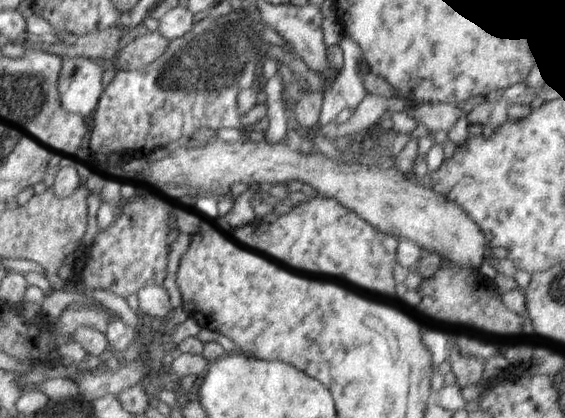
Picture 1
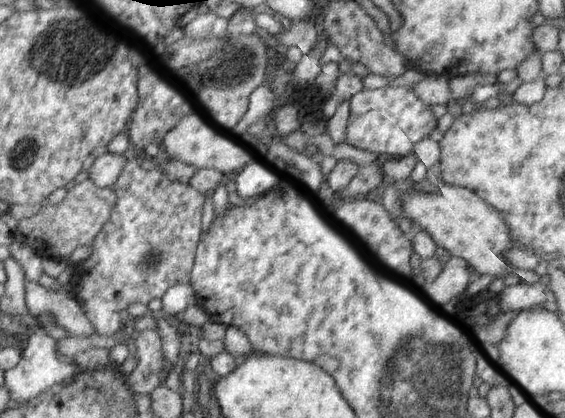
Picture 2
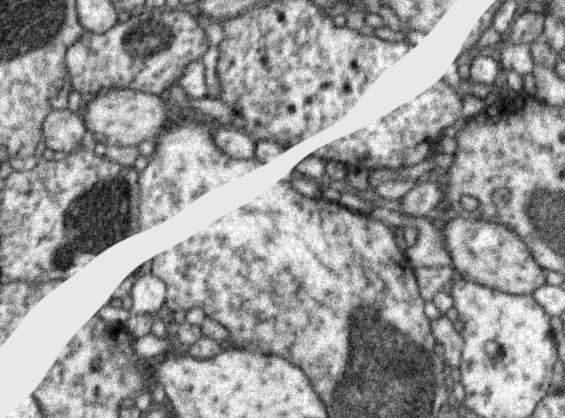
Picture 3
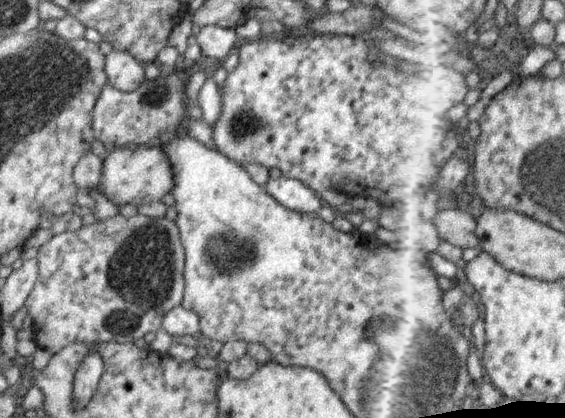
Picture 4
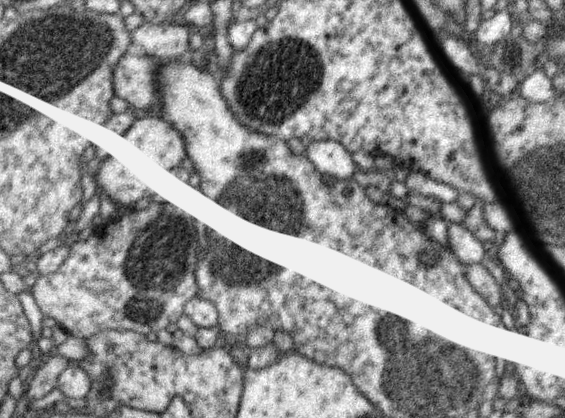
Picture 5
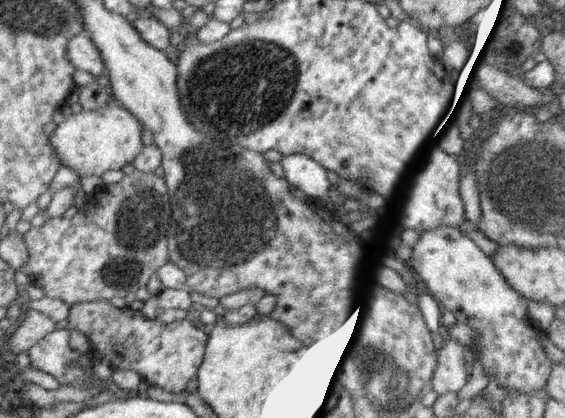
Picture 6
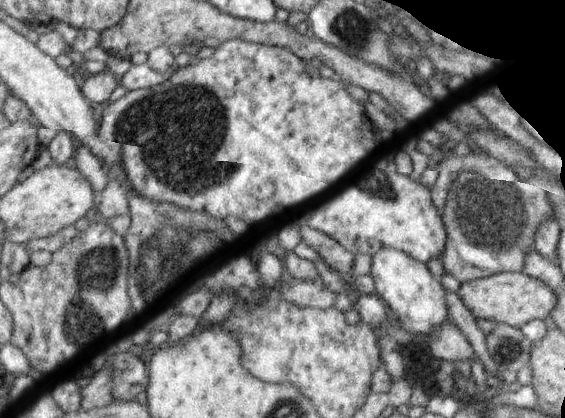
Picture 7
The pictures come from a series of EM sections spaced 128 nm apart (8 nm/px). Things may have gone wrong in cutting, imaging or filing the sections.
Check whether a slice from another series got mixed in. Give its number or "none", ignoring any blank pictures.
none

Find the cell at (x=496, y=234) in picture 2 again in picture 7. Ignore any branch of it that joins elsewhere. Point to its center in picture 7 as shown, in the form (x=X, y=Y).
(x=513, y=299)

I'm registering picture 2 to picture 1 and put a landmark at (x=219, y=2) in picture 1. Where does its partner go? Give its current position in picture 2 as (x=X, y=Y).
(x=247, y=2)

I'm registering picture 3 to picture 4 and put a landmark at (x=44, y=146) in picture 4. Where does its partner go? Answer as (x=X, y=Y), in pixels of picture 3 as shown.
(x=11, y=83)

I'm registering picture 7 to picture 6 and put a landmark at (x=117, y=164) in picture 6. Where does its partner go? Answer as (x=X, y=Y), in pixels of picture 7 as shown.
(x=82, y=217)

